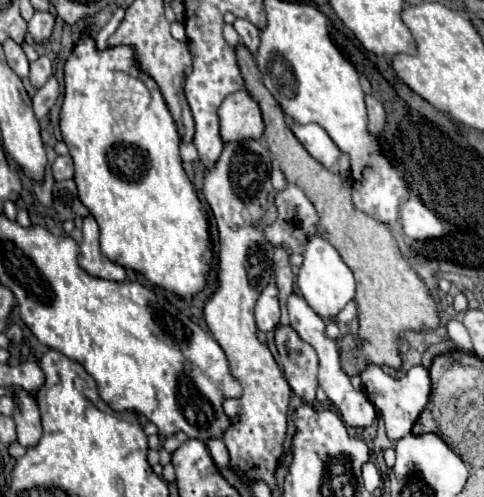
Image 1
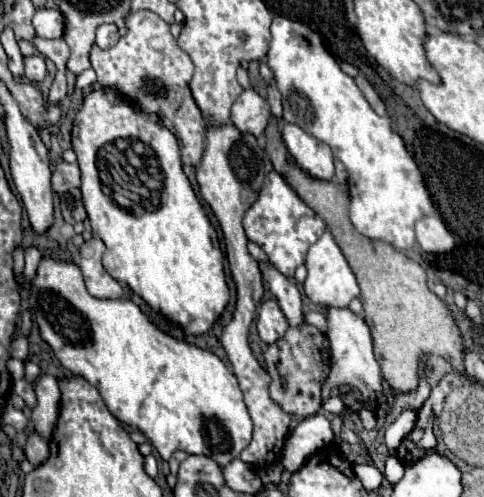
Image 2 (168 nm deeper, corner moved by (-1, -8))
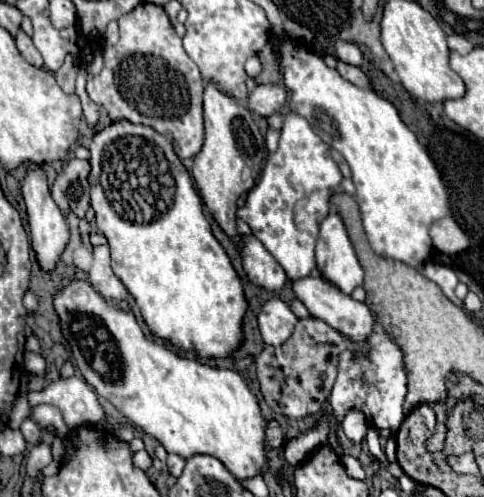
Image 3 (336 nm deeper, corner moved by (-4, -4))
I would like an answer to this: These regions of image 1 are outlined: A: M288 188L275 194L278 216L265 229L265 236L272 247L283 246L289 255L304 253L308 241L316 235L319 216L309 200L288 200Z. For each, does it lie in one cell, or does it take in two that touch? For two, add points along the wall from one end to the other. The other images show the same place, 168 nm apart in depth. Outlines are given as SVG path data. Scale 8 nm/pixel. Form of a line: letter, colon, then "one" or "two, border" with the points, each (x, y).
A: one

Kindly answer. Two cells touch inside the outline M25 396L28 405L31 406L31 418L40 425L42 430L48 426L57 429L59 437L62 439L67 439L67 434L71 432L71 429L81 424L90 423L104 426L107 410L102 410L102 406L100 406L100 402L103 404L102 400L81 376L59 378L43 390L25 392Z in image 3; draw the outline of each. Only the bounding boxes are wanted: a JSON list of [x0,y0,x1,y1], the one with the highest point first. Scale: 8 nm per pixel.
[[25,376,107,429],[31,404,71,439]]

